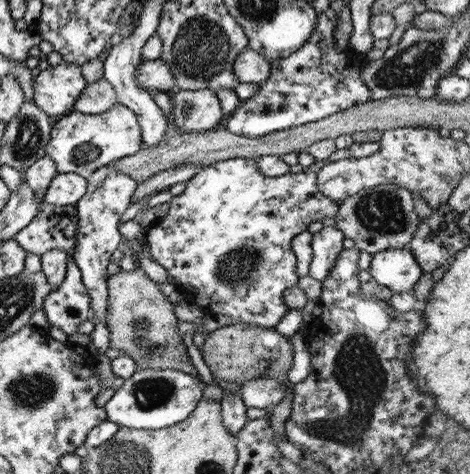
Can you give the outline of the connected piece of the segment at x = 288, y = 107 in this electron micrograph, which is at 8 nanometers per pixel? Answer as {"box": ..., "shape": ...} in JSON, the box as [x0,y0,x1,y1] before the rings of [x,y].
{"box":[220,7,370,138],"shape":[[[329,7],[319,11],[310,37],[292,55],[282,59],[267,60],[270,68],[268,78],[257,83],[256,91],[223,118],[220,126],[239,136],[255,138],[268,135],[270,132],[284,131],[300,124],[312,123],[350,106],[369,101],[370,90],[360,77],[361,61],[350,49],[344,51],[335,45],[333,33],[337,20],[338,14]]]}

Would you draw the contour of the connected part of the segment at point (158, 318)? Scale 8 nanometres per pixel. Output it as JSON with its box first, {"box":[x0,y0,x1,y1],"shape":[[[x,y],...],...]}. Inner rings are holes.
{"box":[106,267,196,376],"shape":[[[136,267],[131,272],[119,270],[106,277],[107,308],[106,329],[109,332],[109,348],[122,350],[125,356],[136,362],[138,370],[178,370],[196,376],[196,370],[188,361],[185,345],[177,334],[178,320],[173,315],[173,304],[167,301],[157,284]]]}

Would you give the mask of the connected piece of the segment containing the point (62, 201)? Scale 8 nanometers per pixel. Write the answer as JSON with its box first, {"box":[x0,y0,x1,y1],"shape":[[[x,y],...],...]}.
{"box":[45,173,86,205],"shape":[[[74,173],[57,174],[45,192],[47,205],[75,205],[86,190],[85,178]]]}

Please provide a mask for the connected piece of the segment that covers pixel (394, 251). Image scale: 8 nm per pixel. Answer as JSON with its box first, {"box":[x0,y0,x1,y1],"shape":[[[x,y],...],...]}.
{"box":[368,248,423,294],"shape":[[[389,248],[372,254],[368,272],[376,284],[389,288],[391,294],[412,292],[413,288],[415,288],[415,284],[417,284],[417,280],[420,280],[421,273],[423,273],[413,258],[412,252],[407,248]]]}

